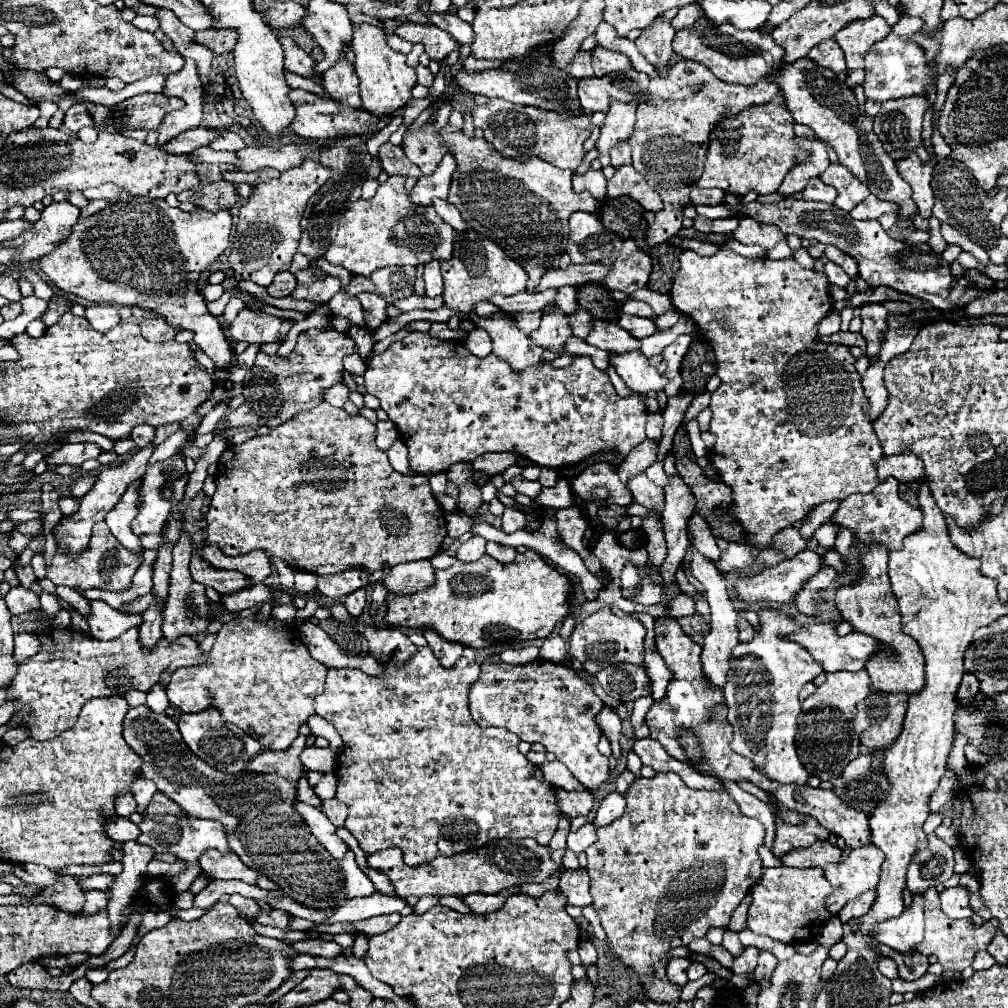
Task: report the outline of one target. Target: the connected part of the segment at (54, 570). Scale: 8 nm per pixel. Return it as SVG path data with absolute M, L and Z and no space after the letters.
M106 523L96 525L96 529L92 529L92 541L88 545L88 549L76 559L76 561L68 561L66 557L62 557L60 553L54 555L52 559L52 567L48 569L46 577L54 583L54 585L66 585L78 591L86 591L86 589L104 589L104 591L126 591L132 583L132 577L136 573L136 569L142 563L142 555L130 553L128 549L124 549L118 539L110 533Z

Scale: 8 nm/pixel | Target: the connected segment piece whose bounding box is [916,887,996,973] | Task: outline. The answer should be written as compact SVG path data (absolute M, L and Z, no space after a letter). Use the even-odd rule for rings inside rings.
M934 887L924 893L924 915L926 915L926 937L924 937L924 941L920 945L916 945L916 951L926 955L926 957L934 955L938 959L938 963L944 967L944 971L960 973L966 967L970 967L975 954L980 950L987 949L996 933L996 929L990 922L984 921L982 925L977 926L967 918L948 919L944 915L944 911L940 909L938 891Z

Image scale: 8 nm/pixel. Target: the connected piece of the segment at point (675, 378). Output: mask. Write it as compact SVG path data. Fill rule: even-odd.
M680 335L674 343L670 343L664 351L662 351L662 359L664 363L668 365L666 367L666 377L670 379L668 385L664 387L666 395L670 397L670 393L678 393L680 387L682 387L682 377L680 377L680 365L682 365L682 359L690 347L690 341L692 337L690 335Z

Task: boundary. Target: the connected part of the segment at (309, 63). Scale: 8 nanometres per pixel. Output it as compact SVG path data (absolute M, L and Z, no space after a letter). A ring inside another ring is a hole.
M280 39L280 43L284 45L284 55L286 55L284 67L288 71L310 77L316 83L322 83L322 75L316 71L316 61L306 51L302 51L292 39Z

